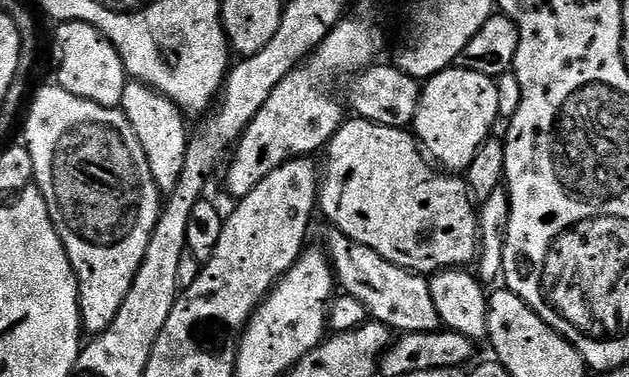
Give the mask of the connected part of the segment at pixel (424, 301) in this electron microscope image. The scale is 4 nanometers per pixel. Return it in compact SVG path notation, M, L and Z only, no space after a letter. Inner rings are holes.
M335 228L328 229L324 236L324 251L339 289L365 306L371 321L385 324L398 334L408 332L436 332L442 328L442 319L436 314L432 302L429 281L419 273L388 262L371 247L348 239Z

